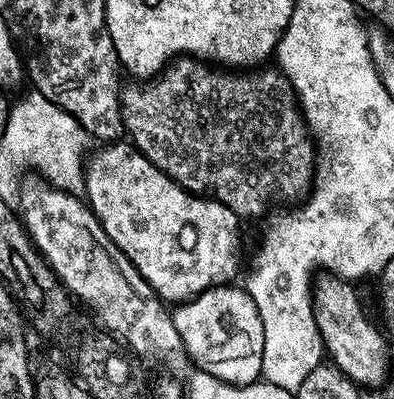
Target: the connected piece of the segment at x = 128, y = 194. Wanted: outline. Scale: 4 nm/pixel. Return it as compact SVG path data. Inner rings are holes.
M123 139L109 142L99 146L90 156L86 163L84 171L84 180L86 179L86 201L90 209L97 218L101 232L104 231L109 239L122 250L129 261L137 268L140 274L149 281L151 286L156 287L159 296L166 300L170 299L173 303L182 300L190 300L197 297L204 290L214 287L222 287L227 284L226 279L230 278L236 271L236 259L232 256L234 250L240 243L240 220L230 207L224 203L187 192L165 172L161 171L153 161L143 156L141 152L135 149L134 145ZM176 208L176 223L169 223L170 213ZM194 228L216 229L206 253L200 253L196 257L196 266L181 273L180 281L173 279L174 268L182 257L177 252L178 247L174 241L178 234L179 243L186 249L193 247L192 240L196 237Z

